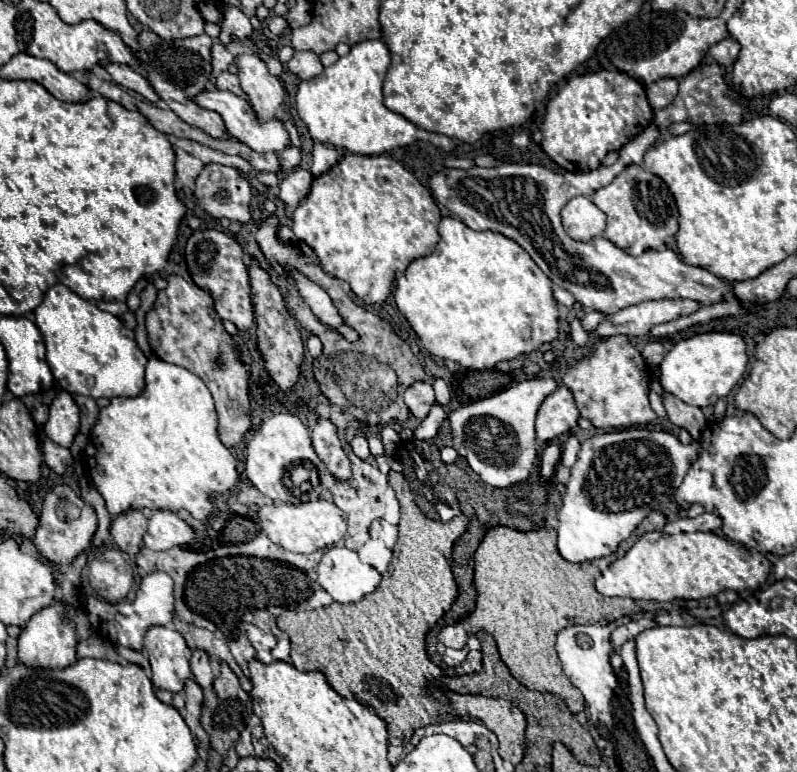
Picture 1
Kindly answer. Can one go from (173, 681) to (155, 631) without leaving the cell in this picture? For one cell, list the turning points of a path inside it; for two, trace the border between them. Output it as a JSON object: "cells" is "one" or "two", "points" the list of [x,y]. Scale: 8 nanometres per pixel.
{"cells":"one","points":[[153,661]]}

